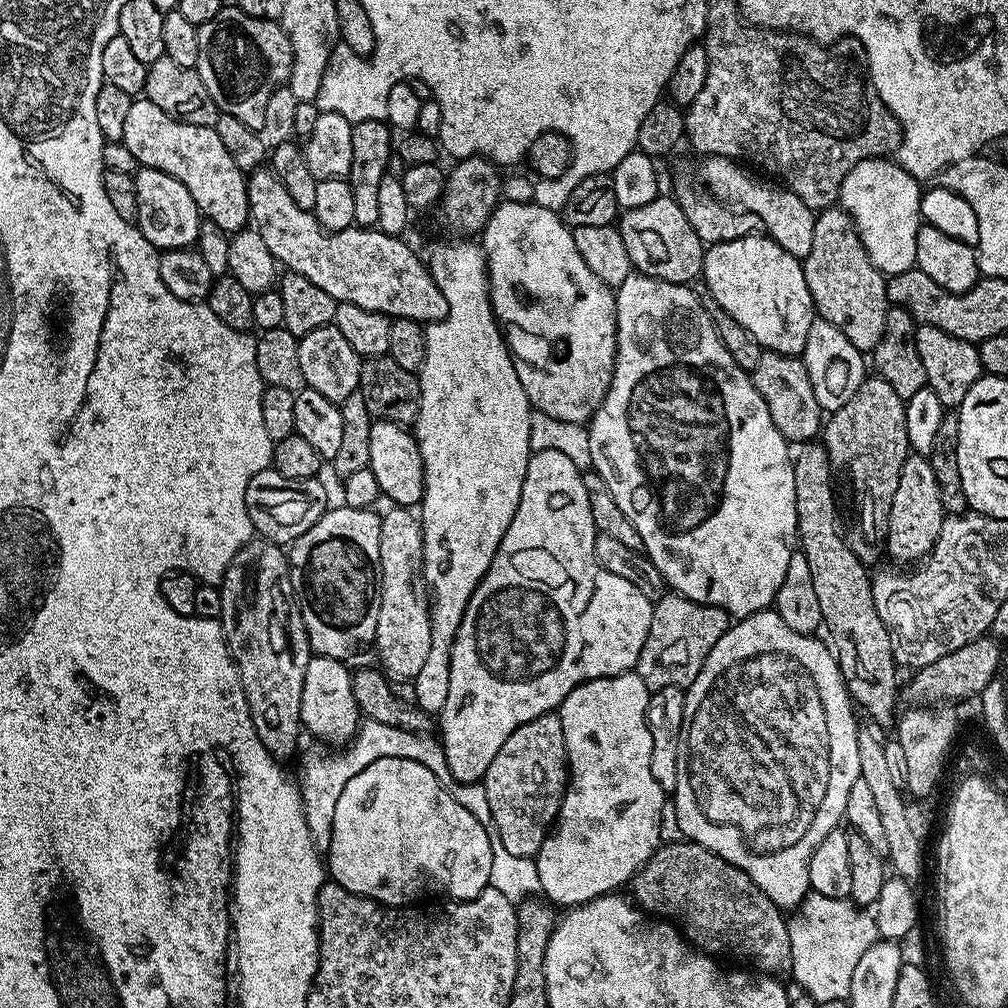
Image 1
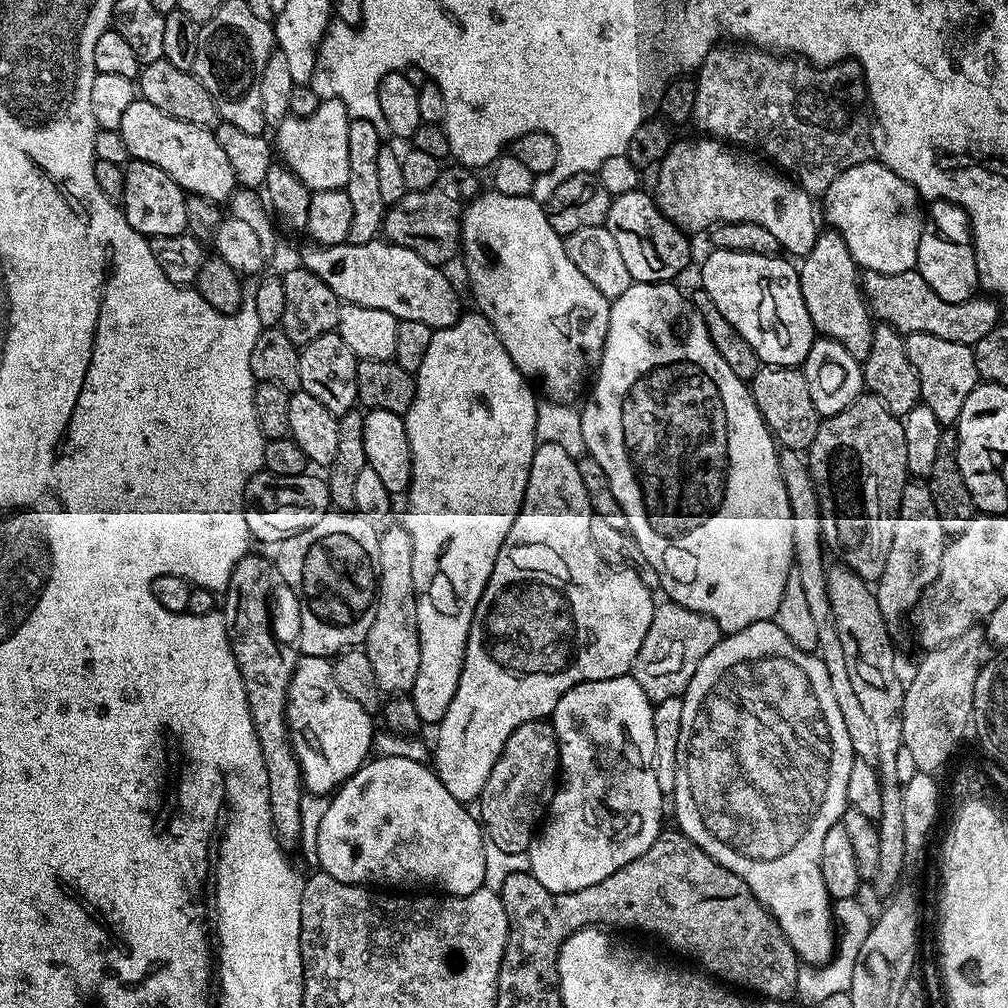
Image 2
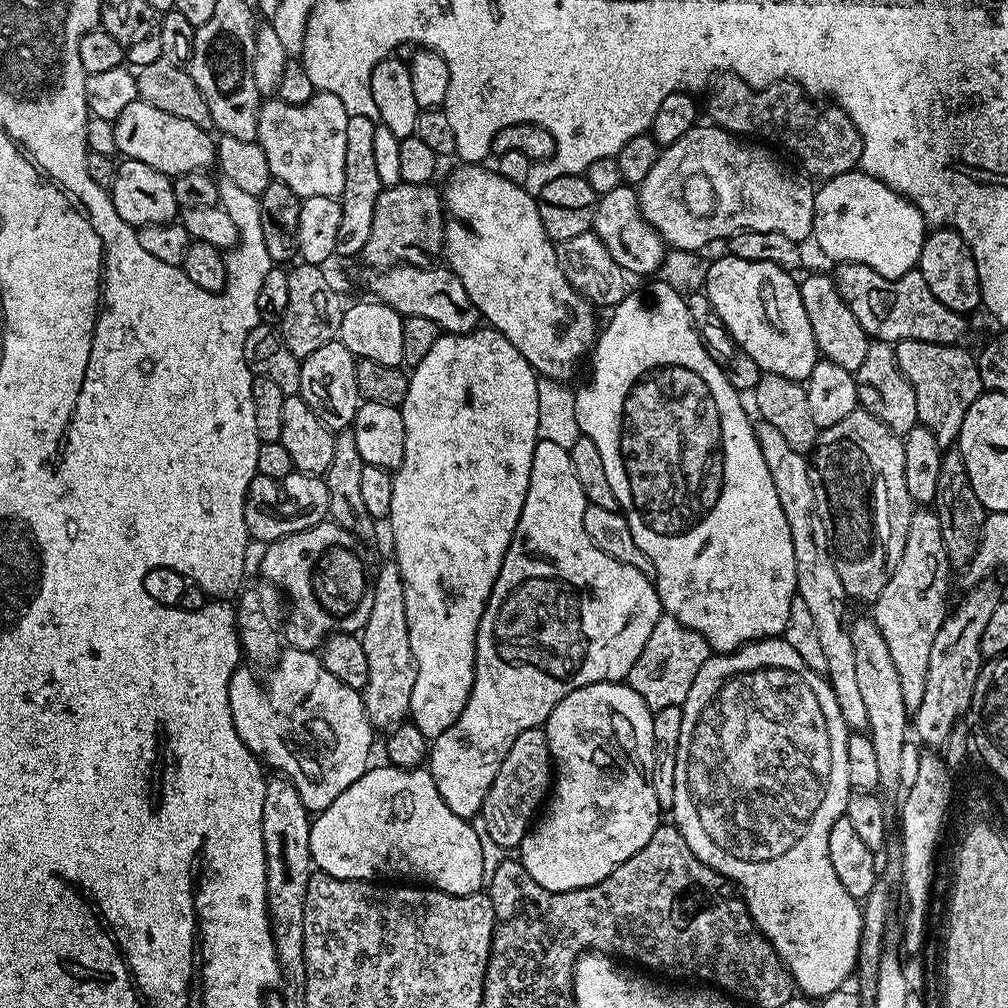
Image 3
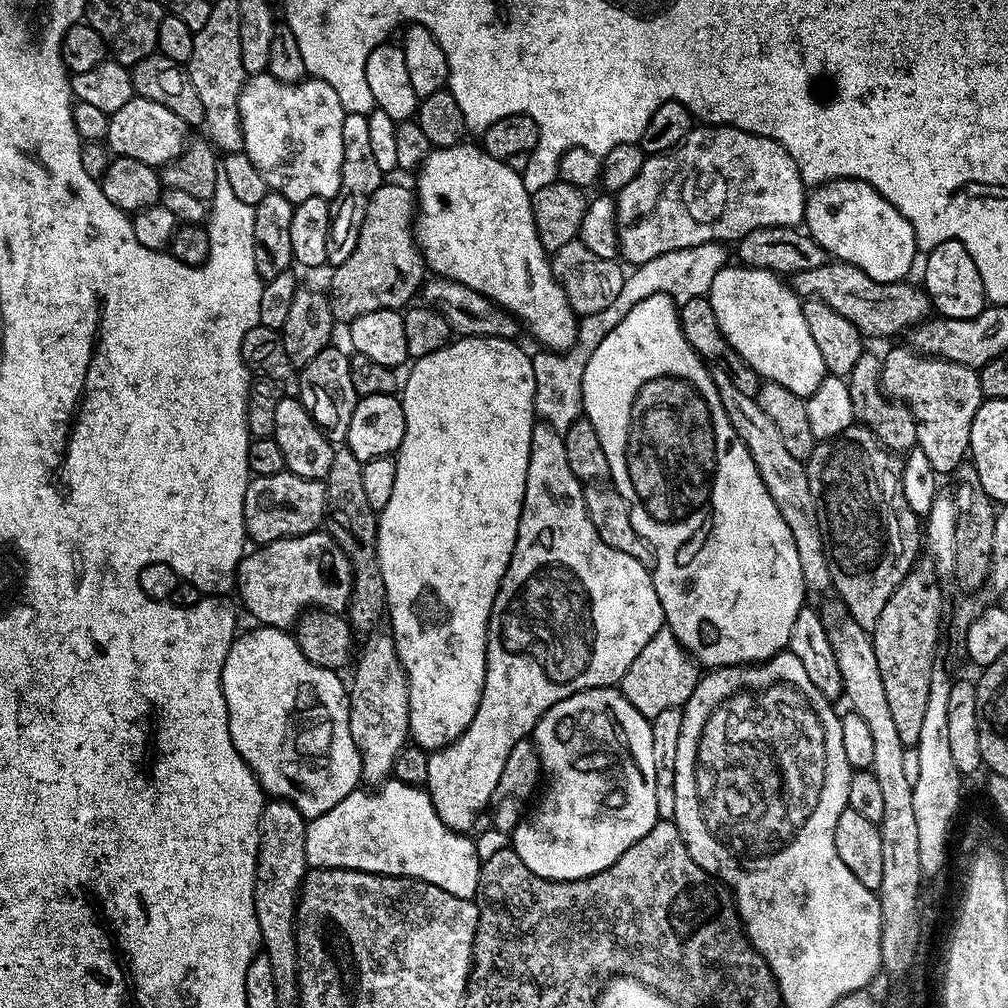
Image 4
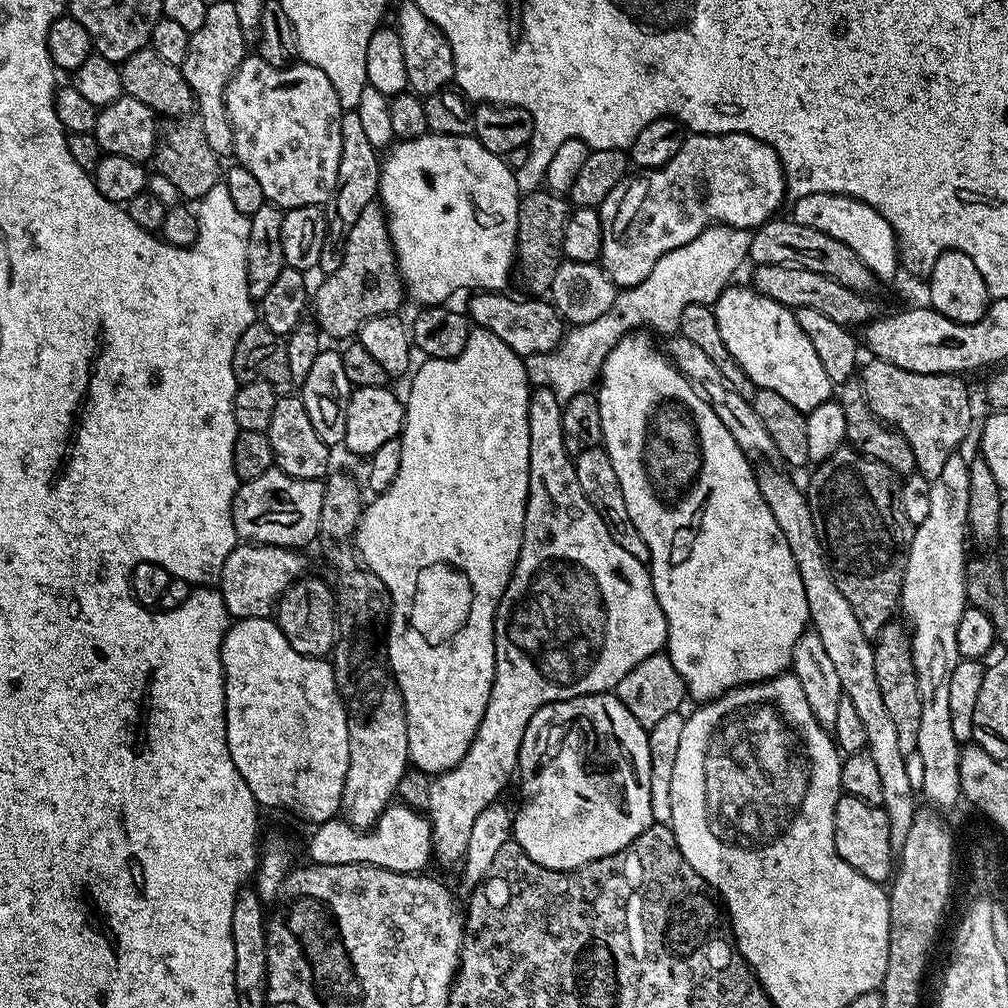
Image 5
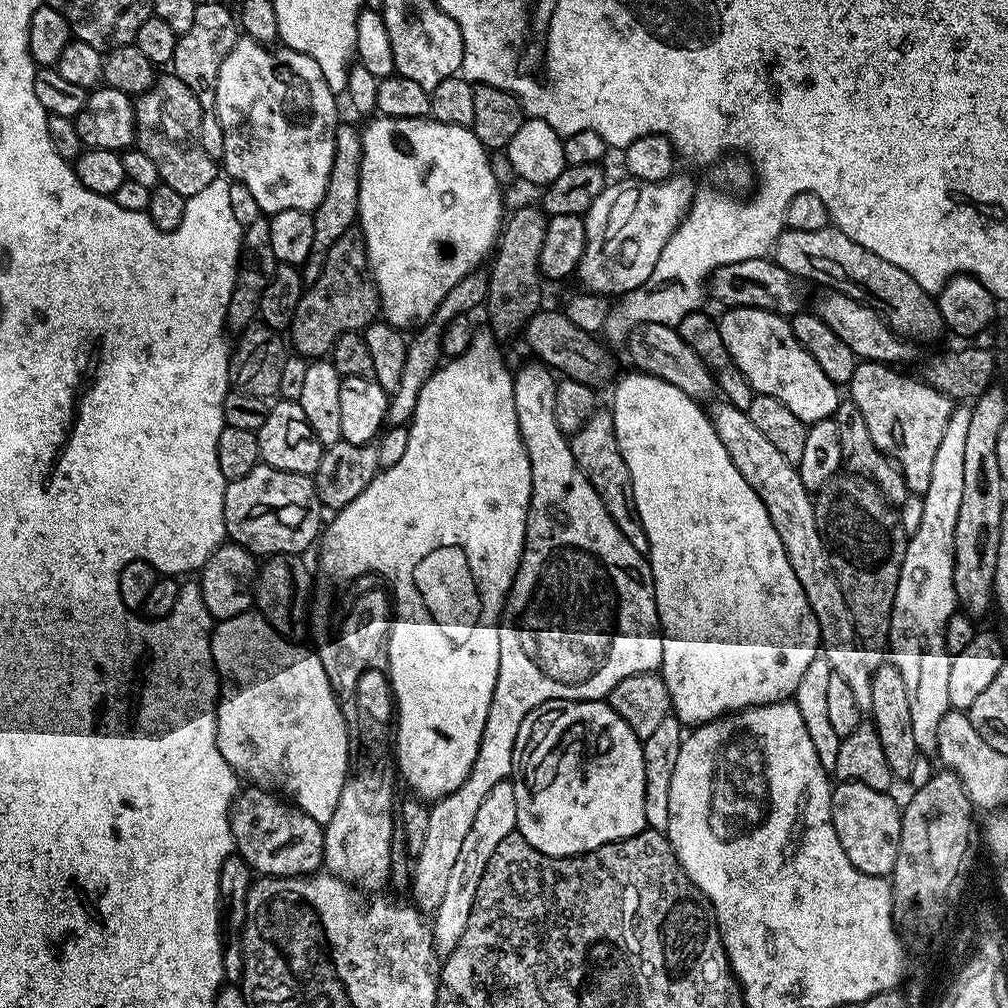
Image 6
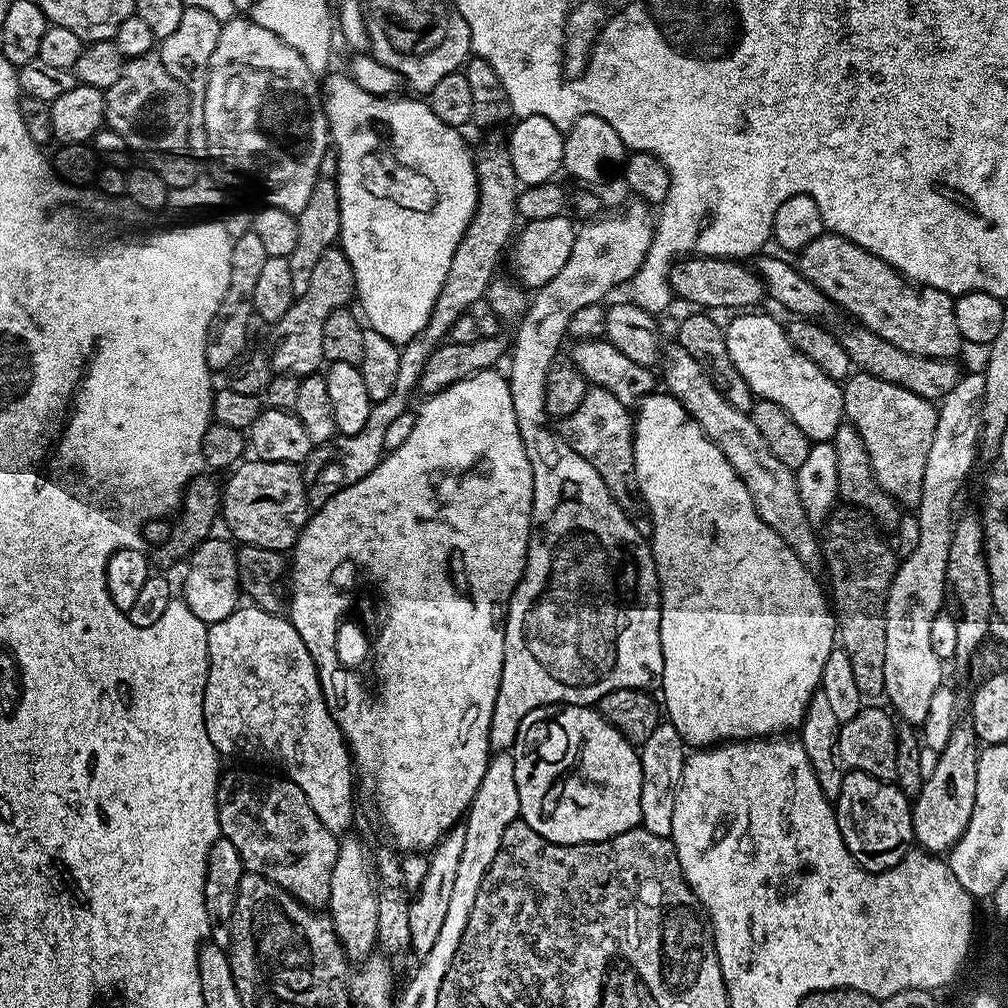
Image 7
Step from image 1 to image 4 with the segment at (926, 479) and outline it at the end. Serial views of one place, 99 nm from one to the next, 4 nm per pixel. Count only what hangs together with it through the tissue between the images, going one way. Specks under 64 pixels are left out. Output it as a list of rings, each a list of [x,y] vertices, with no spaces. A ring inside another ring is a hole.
[[[928,564],[912,565],[898,590],[890,594],[890,602],[886,602],[882,614],[878,614],[878,622],[870,629],[874,658],[878,658],[878,674],[882,674],[882,686],[886,690],[886,703],[890,705],[898,738],[902,738],[905,748],[915,748],[922,731],[926,702],[930,702],[932,654],[940,638],[940,582],[936,578],[937,569]]]

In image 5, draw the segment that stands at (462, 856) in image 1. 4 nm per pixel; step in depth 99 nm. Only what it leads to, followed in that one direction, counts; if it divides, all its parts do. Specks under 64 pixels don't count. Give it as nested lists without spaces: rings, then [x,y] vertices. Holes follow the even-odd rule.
[[[389,806],[376,823],[367,830],[354,830],[347,822],[329,822],[319,825],[318,830],[304,844],[304,852],[313,864],[376,864],[379,868],[389,868],[395,872],[419,873],[423,864],[432,864],[434,853],[432,851],[432,825],[426,822],[423,815],[412,808],[405,806]]]

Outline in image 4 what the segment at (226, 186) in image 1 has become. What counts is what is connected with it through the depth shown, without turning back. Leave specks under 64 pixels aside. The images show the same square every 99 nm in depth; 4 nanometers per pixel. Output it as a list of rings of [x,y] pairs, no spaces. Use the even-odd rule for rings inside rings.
[[[135,95],[130,102],[126,102],[126,106],[110,113],[106,147],[113,157],[138,158],[138,162],[146,162],[152,168],[159,169],[169,160],[177,160],[184,153],[190,140],[188,132],[189,125],[178,118],[174,110],[166,110],[166,106],[150,102],[150,98]]]

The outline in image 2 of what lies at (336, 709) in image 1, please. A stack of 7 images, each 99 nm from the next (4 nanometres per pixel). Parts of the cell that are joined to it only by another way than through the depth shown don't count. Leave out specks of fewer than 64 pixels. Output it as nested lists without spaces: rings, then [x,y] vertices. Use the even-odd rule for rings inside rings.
[[[301,655],[288,691],[288,730],[300,763],[302,783],[309,793],[327,797],[355,774],[373,751],[373,717],[354,698],[346,698],[334,682],[332,660]]]

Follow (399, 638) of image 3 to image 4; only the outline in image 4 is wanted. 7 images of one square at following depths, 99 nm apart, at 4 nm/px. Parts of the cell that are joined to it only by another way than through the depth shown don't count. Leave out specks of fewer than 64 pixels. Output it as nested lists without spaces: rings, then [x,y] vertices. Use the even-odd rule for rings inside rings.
[[[387,631],[369,635],[364,653],[355,661],[356,673],[348,688],[350,734],[360,751],[360,775],[363,783],[379,786],[393,775],[399,752],[409,743],[410,694],[408,675],[396,653],[395,638]]]

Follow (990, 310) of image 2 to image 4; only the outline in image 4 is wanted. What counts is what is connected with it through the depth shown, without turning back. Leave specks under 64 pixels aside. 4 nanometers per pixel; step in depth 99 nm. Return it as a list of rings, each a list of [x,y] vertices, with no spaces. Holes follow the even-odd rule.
[[[829,259],[814,270],[802,270],[791,273],[790,287],[797,296],[809,300],[821,300],[830,306],[830,310],[842,314],[849,322],[858,326],[860,335],[896,336],[907,333],[923,320],[929,319],[930,301],[923,287],[908,284],[904,280],[894,282],[874,282],[858,266],[847,264],[845,260]]]

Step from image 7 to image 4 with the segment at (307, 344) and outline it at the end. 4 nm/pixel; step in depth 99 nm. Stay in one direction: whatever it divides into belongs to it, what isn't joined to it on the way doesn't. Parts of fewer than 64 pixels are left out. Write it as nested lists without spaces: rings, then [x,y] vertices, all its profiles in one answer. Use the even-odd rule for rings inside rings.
[[[382,182],[378,186],[378,190],[374,190],[374,194],[364,208],[364,215],[360,218],[358,231],[354,236],[356,245],[350,258],[346,258],[346,262],[335,265],[333,271],[336,273],[332,276],[330,299],[333,318],[336,322],[342,322],[342,320],[344,320],[343,322],[351,322],[357,320],[362,314],[370,314],[379,308],[404,310],[413,303],[412,295],[415,292],[417,295],[421,291],[426,280],[424,255],[420,253],[420,245],[417,244],[413,232],[414,217],[417,211],[416,197],[409,185],[407,188],[404,184]]]

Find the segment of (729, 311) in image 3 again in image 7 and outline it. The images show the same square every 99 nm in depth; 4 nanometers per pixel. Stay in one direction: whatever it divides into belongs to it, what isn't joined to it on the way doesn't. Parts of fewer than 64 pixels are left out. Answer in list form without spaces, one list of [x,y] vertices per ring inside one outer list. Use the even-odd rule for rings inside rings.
[[[736,314],[724,328],[726,350],[730,350],[730,358],[734,366],[738,366],[738,374],[746,378],[753,397],[761,400],[773,400],[806,434],[813,442],[831,441],[832,435],[838,430],[840,424],[845,423],[844,390],[837,381],[830,379],[821,368],[814,366],[810,358],[806,358],[793,346],[788,337],[785,325],[779,324],[772,316],[752,316],[756,314]]]

